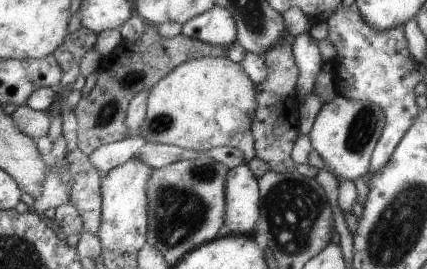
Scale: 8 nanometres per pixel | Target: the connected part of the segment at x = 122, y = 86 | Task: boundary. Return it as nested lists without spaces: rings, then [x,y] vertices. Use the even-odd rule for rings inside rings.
[[[144,22],[141,32],[134,37],[123,36],[121,41],[107,55],[100,57],[99,68],[96,70],[97,79],[95,85],[87,95],[81,95],[77,105],[73,108],[75,119],[77,119],[77,149],[86,156],[103,144],[127,138],[127,135],[125,135],[127,131],[125,131],[125,125],[123,125],[126,109],[128,108],[129,100],[133,99],[141,89],[151,89],[164,75],[167,75],[169,71],[185,61],[204,57],[224,57],[225,51],[227,51],[226,45],[216,46],[207,42],[203,43],[202,41],[186,37],[181,33],[170,38],[161,37],[158,34],[158,26]]]

